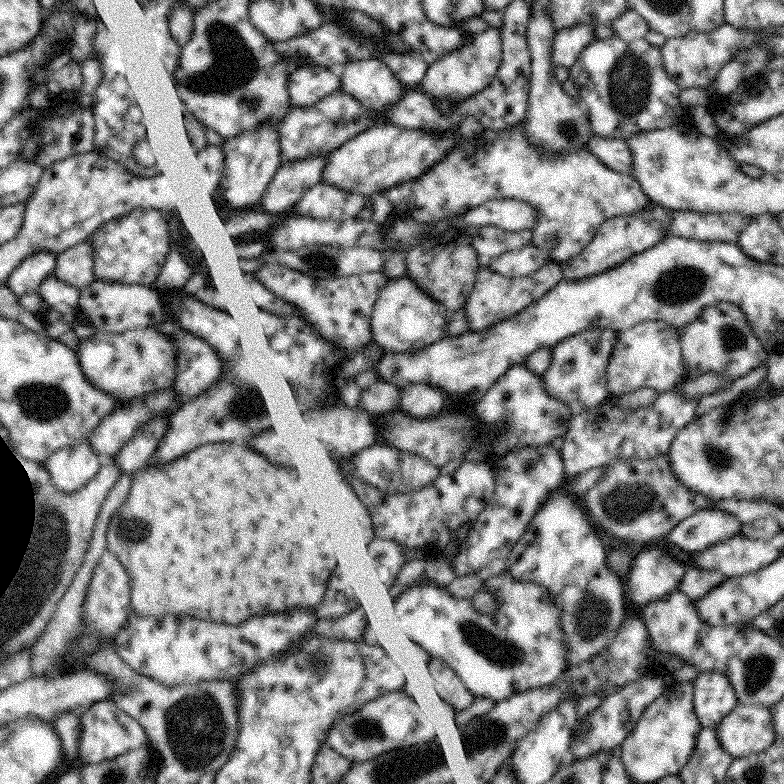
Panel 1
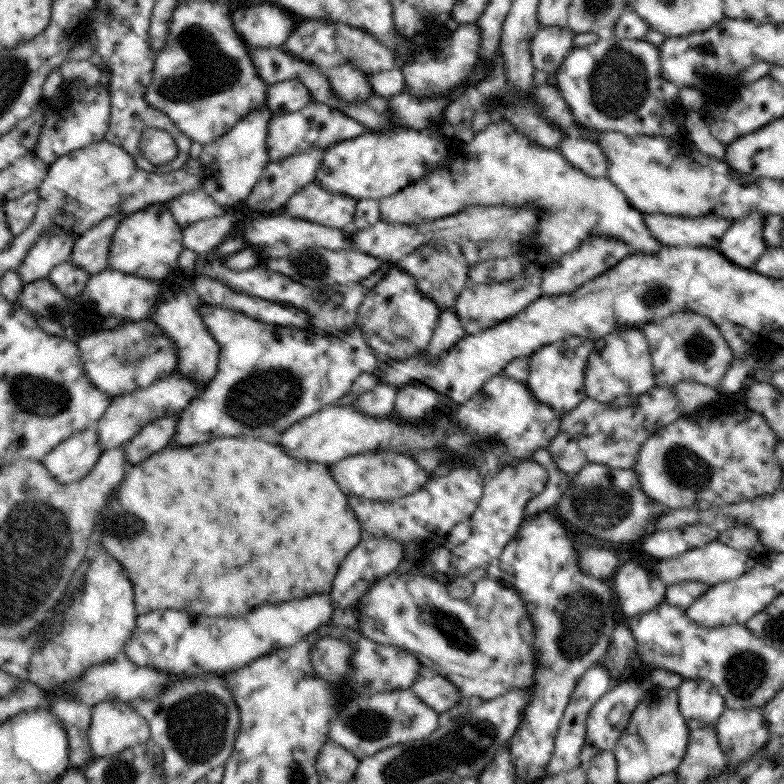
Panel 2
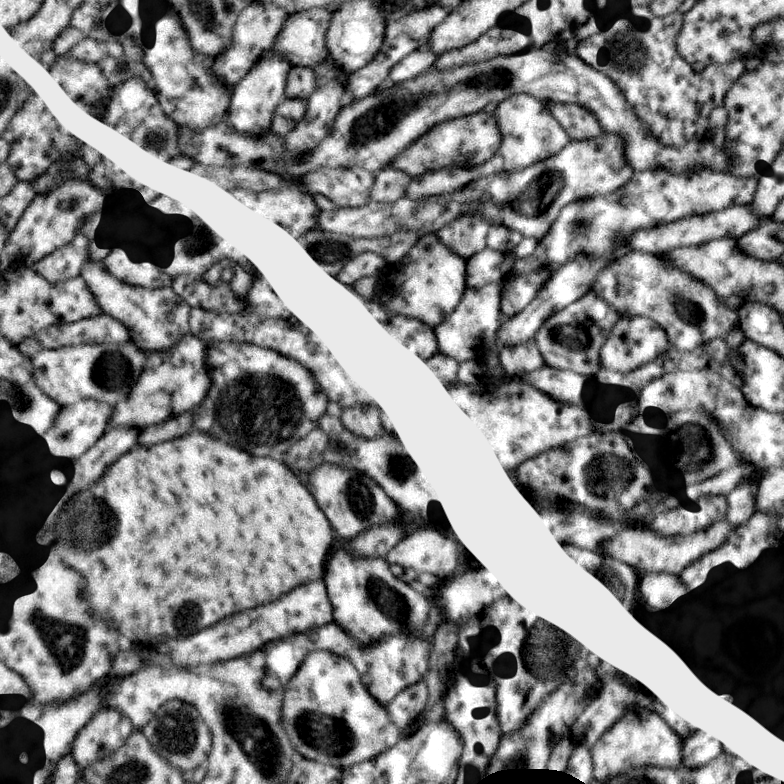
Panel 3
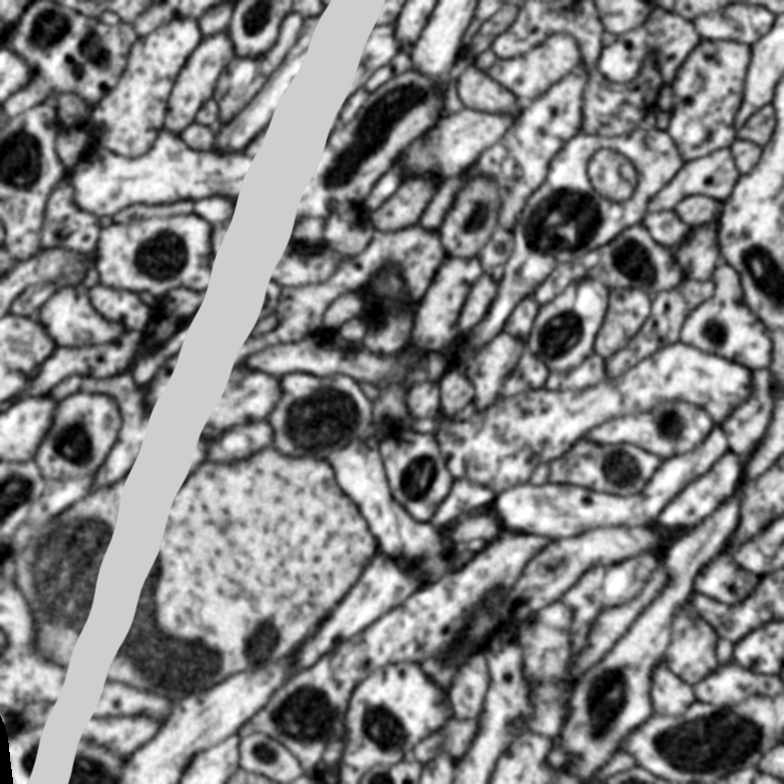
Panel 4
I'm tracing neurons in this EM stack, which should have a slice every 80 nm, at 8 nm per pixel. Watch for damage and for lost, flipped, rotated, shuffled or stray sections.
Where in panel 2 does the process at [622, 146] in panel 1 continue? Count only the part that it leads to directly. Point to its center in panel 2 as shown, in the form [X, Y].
[583, 154]

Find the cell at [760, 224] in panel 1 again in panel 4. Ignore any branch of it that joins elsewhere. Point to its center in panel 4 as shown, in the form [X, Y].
[770, 55]

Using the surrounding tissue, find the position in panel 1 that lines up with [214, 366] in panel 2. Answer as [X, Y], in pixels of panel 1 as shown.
[205, 370]

